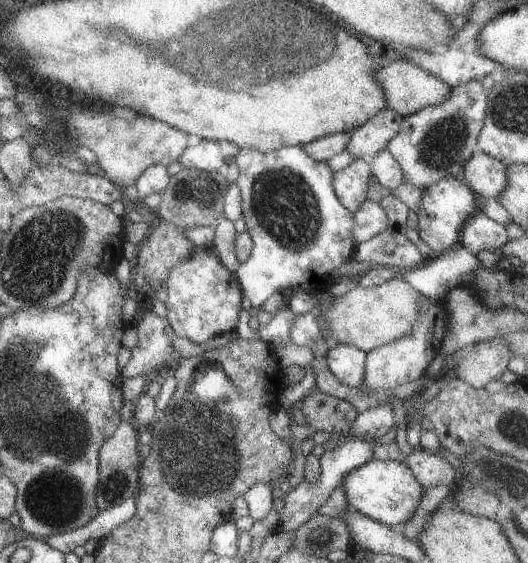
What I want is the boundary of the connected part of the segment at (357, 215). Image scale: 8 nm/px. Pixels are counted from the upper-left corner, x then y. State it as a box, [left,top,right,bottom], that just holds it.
[352,199,386,244]

